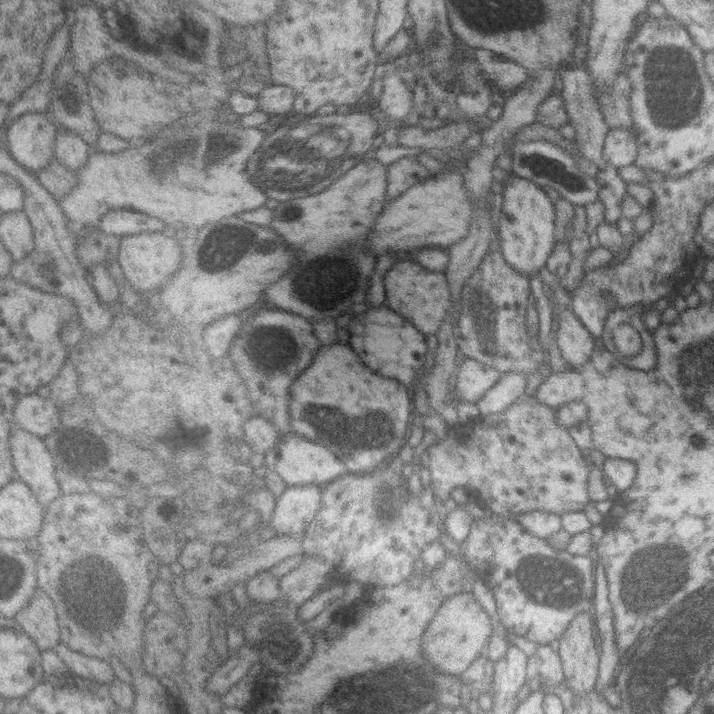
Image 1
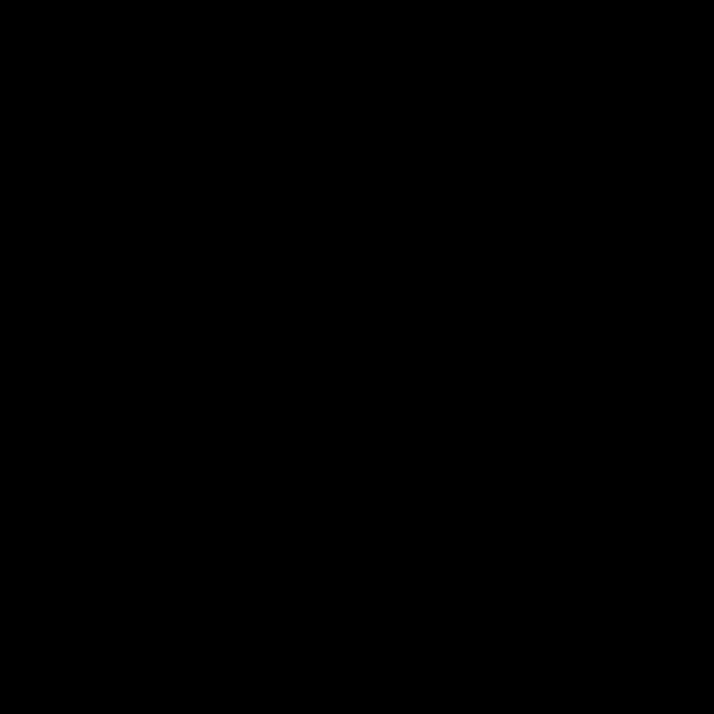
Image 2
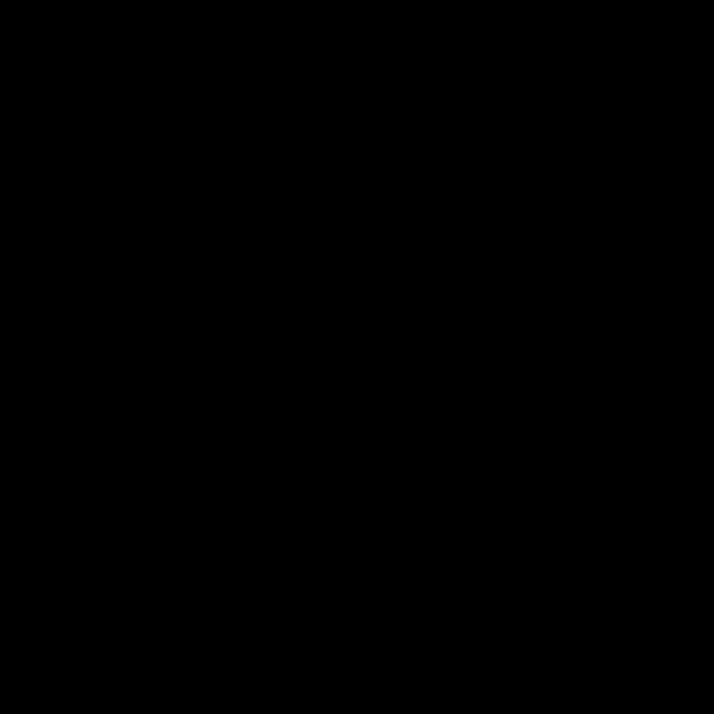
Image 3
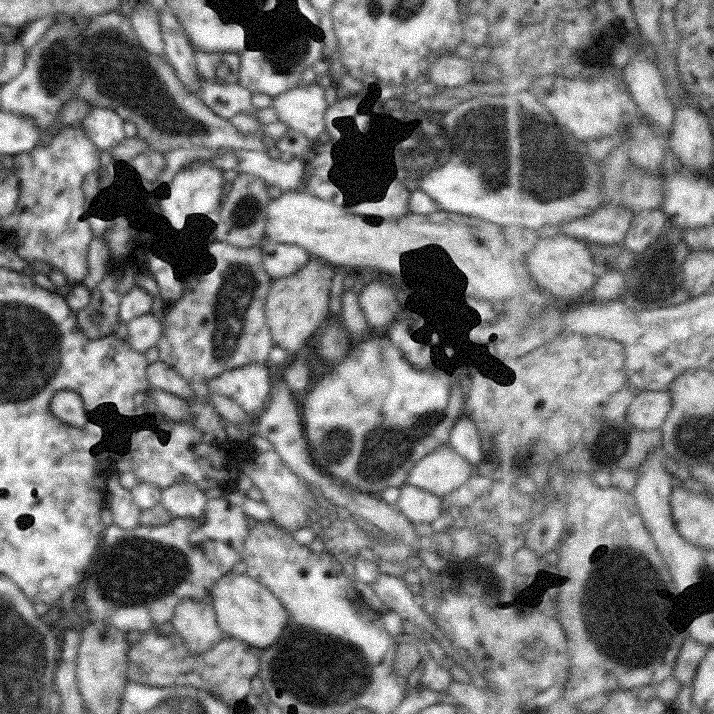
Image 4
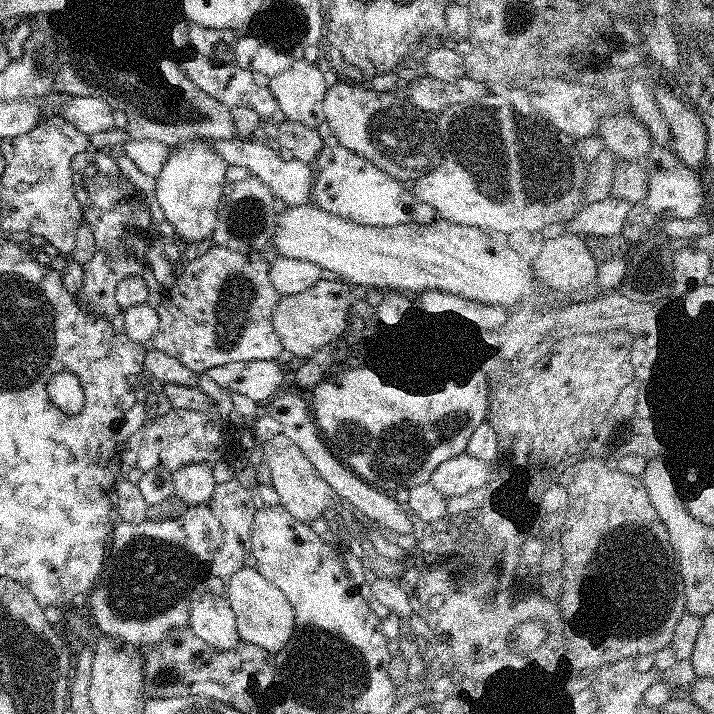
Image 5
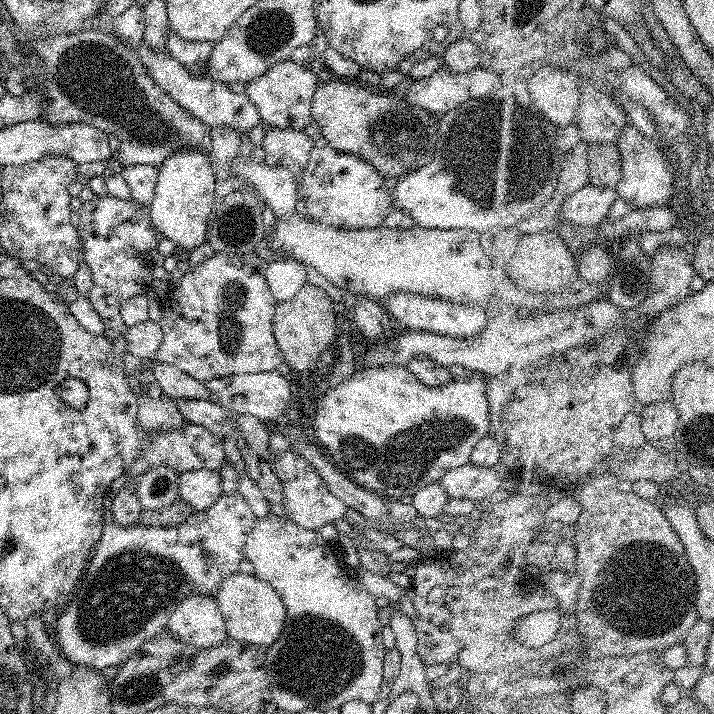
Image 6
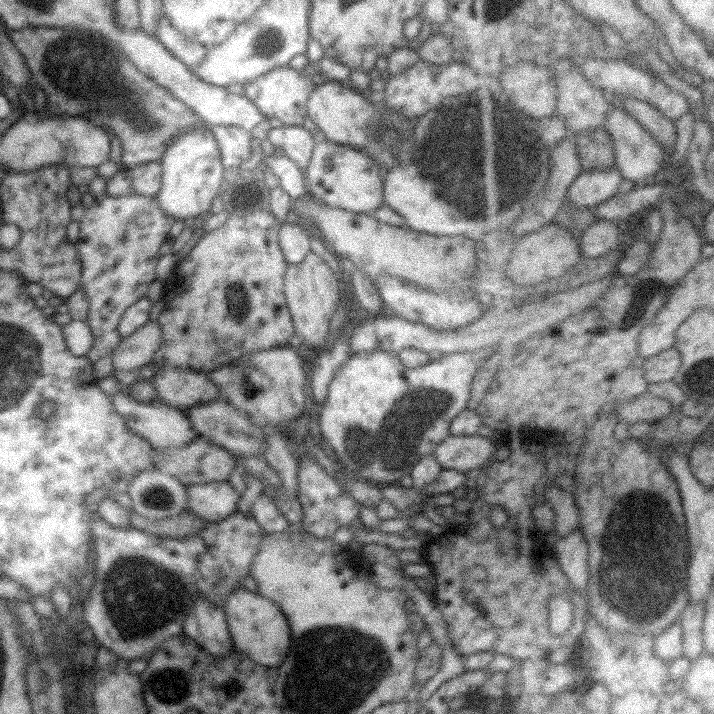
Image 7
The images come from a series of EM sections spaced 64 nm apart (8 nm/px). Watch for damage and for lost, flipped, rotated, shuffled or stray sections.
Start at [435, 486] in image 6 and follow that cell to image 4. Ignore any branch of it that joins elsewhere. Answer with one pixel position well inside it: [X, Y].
[419, 507]

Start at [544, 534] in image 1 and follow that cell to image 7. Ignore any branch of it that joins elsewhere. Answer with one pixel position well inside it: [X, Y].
[210, 501]

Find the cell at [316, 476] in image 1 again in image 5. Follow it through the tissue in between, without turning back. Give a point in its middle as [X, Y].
[459, 475]

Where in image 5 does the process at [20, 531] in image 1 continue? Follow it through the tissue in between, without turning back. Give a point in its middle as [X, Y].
[709, 498]

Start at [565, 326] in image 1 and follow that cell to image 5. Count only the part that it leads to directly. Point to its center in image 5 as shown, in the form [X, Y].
[138, 323]

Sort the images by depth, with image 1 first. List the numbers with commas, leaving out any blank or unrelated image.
1, 4, 5, 6, 7

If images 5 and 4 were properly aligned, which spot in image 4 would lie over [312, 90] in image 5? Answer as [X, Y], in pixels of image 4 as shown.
[311, 104]

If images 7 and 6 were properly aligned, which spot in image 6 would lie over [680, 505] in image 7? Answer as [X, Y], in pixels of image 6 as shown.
[688, 557]

